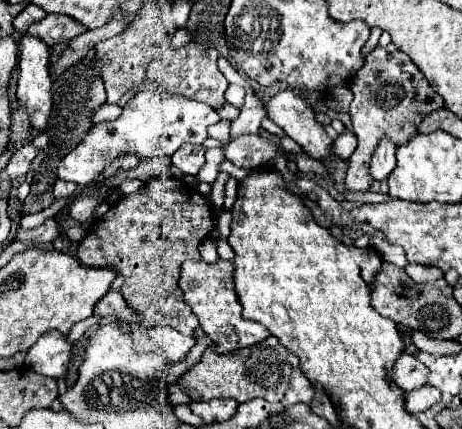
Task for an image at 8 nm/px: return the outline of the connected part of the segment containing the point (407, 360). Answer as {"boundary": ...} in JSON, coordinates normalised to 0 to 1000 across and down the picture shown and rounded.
{"boundary":[[[870,821],[866,834],[853,844],[848,853],[848,890],[883,914],[883,909],[896,909],[900,900],[918,900],[926,895],[922,876],[926,876],[926,862],[918,862],[913,844],[900,844],[900,834],[883,821]]]}

